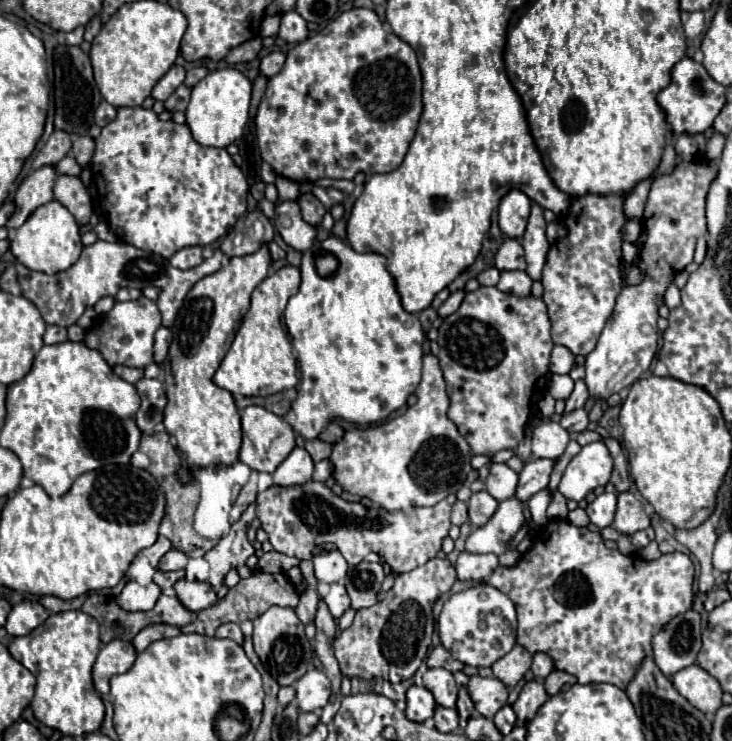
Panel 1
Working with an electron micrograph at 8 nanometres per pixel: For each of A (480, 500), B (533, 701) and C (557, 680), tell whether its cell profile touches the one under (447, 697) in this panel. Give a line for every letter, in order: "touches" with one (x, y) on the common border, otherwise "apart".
A: apart
B: apart
C: apart

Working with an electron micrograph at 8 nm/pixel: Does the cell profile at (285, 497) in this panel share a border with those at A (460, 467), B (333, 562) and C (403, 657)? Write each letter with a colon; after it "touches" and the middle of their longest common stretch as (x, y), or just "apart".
A: touches (413, 506)
B: touches (343, 556)
C: touches (416, 566)

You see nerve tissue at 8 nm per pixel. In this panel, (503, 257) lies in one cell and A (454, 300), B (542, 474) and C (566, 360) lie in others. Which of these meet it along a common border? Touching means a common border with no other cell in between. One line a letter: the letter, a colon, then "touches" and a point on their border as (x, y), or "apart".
A: apart
B: apart
C: apart

